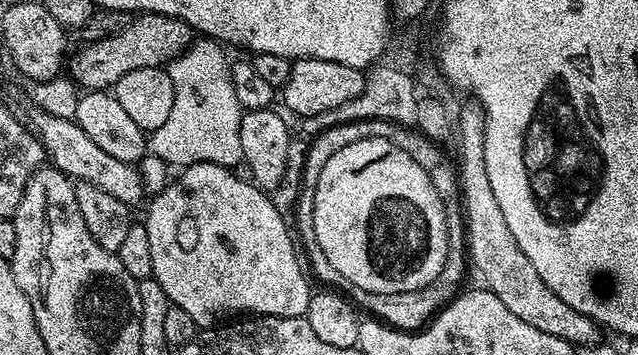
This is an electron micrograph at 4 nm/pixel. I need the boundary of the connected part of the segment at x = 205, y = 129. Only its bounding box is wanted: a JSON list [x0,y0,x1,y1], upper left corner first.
[156,80,244,169]

